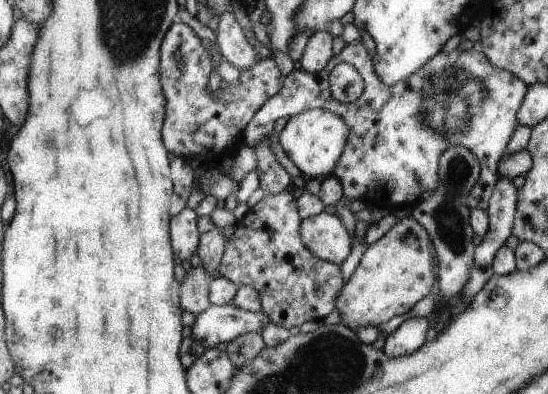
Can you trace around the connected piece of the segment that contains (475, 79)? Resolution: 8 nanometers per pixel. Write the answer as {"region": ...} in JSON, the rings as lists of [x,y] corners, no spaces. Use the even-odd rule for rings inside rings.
{"region":[[[355,40],[342,48],[341,52],[333,55],[330,61],[319,71],[308,73],[300,69],[292,69],[284,77],[284,86],[259,108],[249,119],[242,134],[242,145],[253,148],[261,139],[269,136],[273,122],[281,116],[295,116],[307,109],[319,109],[335,116],[340,116],[349,128],[347,142],[342,154],[333,167],[333,176],[338,178],[342,186],[342,196],[359,199],[365,204],[383,208],[389,212],[398,209],[411,209],[419,201],[426,199],[438,185],[437,167],[440,156],[452,145],[461,145],[469,149],[480,164],[476,183],[469,189],[464,205],[471,209],[488,207],[493,187],[502,176],[499,172],[499,162],[508,152],[508,140],[516,130],[517,111],[528,92],[528,85],[513,76],[512,72],[497,68],[481,52],[474,47],[469,52],[459,52],[453,49],[448,54],[437,53],[429,59],[420,70],[409,75],[405,80],[392,85],[383,84],[376,75],[372,57],[362,45],[361,40]],[[339,63],[353,66],[361,75],[363,90],[353,102],[337,102],[330,93],[328,76],[331,69]]]}

